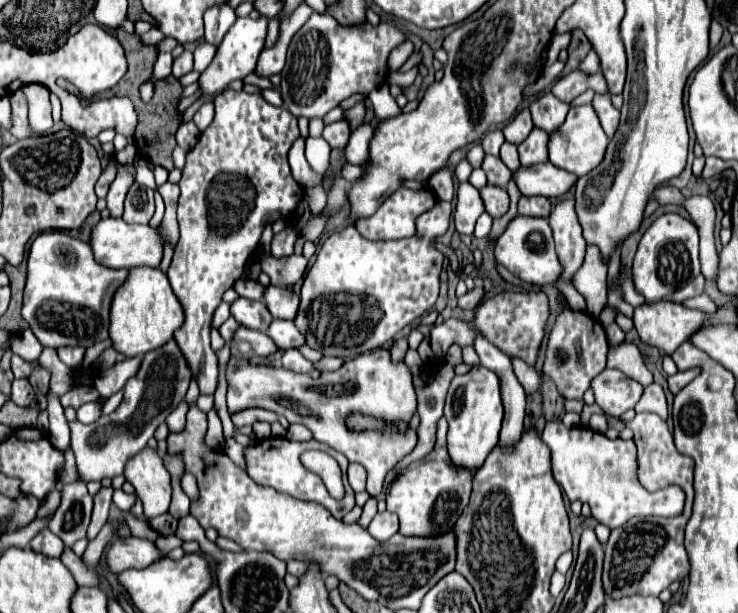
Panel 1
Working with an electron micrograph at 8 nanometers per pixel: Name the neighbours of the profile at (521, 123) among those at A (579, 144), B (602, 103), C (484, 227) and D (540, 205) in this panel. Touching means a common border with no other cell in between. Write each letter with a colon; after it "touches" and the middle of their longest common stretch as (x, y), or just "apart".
A: apart
B: apart
C: apart
D: apart

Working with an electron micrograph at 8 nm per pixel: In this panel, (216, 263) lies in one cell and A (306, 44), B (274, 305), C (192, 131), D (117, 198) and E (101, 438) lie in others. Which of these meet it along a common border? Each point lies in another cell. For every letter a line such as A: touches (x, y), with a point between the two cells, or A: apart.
A: touches (290, 112)
B: apart
C: touches (195, 143)
D: apart
E: touches (181, 352)

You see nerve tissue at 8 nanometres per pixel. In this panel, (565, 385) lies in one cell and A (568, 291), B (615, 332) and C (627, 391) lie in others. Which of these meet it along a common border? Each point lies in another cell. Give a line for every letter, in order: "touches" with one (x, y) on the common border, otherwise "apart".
A: touches (578, 310)
B: touches (606, 336)
C: touches (594, 377)

